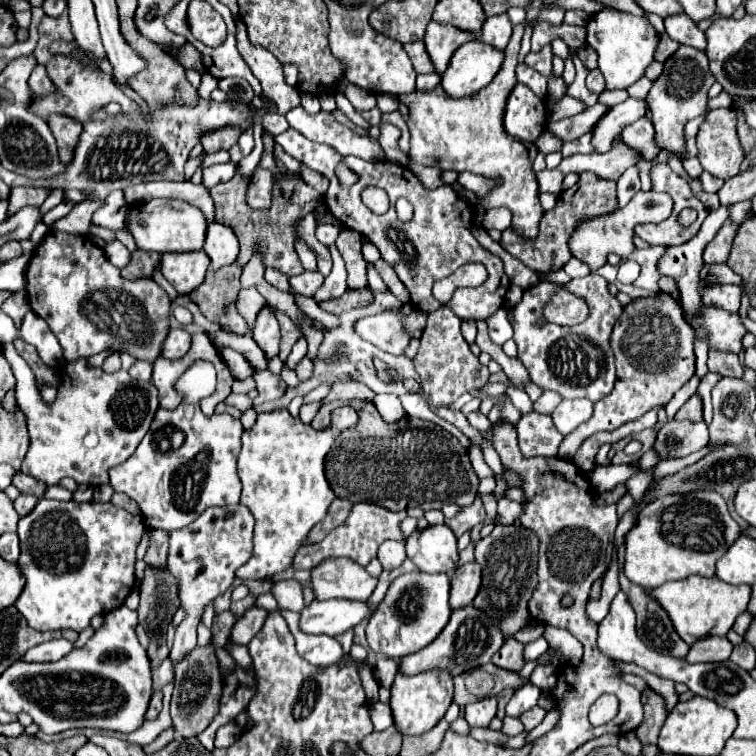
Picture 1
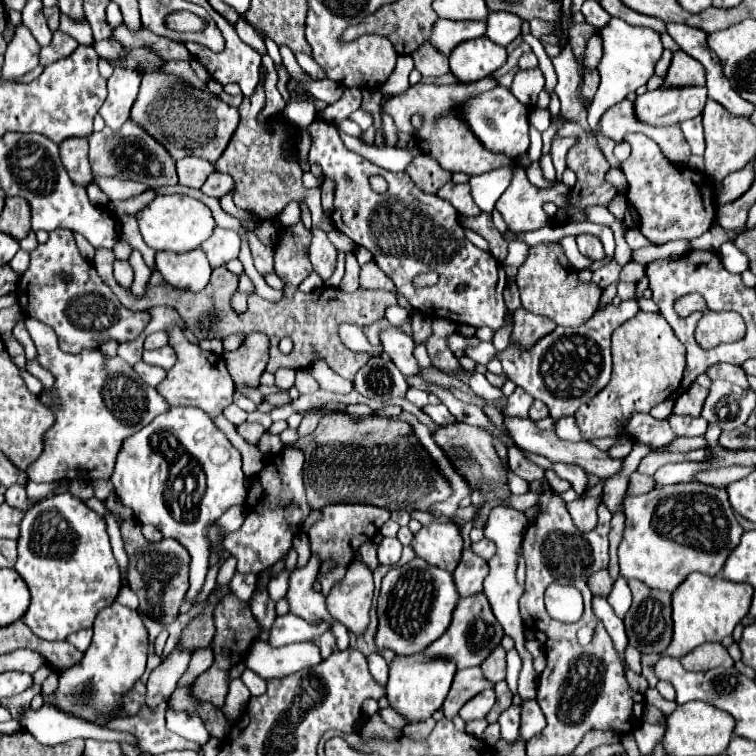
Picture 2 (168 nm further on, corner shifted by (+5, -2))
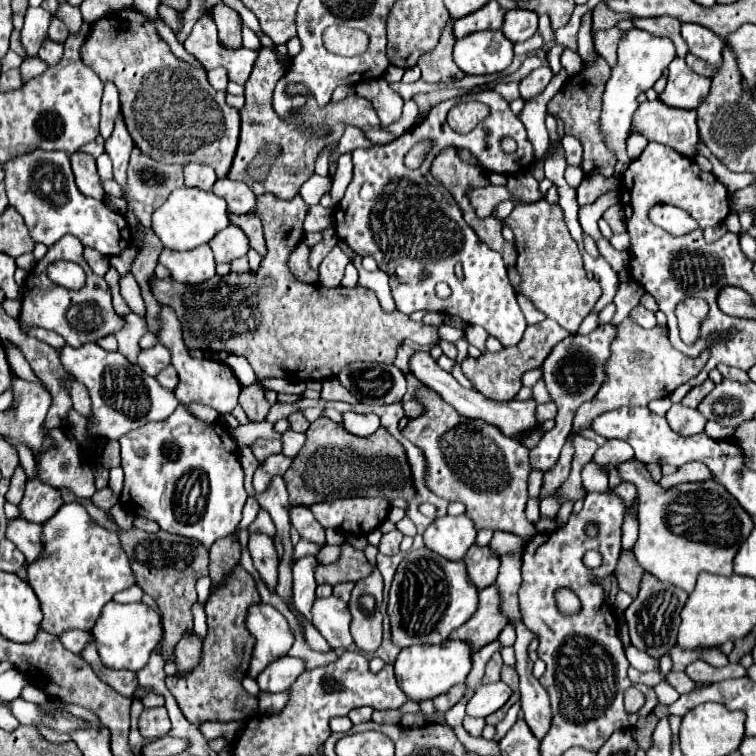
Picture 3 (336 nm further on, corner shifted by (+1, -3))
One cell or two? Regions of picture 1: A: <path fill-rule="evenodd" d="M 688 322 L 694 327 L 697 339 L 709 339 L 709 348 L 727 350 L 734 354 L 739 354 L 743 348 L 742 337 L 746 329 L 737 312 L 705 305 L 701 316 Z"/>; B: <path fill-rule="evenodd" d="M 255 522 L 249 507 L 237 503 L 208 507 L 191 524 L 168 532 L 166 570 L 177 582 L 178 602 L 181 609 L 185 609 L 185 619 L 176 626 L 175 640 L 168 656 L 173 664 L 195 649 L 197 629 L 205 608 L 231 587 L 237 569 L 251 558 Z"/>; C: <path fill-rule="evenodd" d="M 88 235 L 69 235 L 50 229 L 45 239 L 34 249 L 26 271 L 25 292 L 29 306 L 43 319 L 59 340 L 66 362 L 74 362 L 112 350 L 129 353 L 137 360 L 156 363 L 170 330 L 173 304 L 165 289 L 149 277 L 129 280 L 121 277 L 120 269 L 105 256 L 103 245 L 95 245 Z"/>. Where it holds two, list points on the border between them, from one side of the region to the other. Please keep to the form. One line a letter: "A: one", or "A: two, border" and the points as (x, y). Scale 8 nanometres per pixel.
A: one
B: one
C: one

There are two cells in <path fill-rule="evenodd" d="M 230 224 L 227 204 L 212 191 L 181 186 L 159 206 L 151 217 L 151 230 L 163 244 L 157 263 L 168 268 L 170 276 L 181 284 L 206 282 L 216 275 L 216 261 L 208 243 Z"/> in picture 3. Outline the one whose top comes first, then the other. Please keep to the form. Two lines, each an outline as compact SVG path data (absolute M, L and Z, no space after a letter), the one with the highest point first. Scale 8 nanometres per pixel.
M181 186L170 193L170 196L159 206L151 217L151 230L170 250L195 250L198 246L207 244L230 224L227 204L223 198L212 191Z
M208 243L188 251L163 248L157 256L157 263L168 268L172 279L181 284L206 282L216 275L217 264Z

